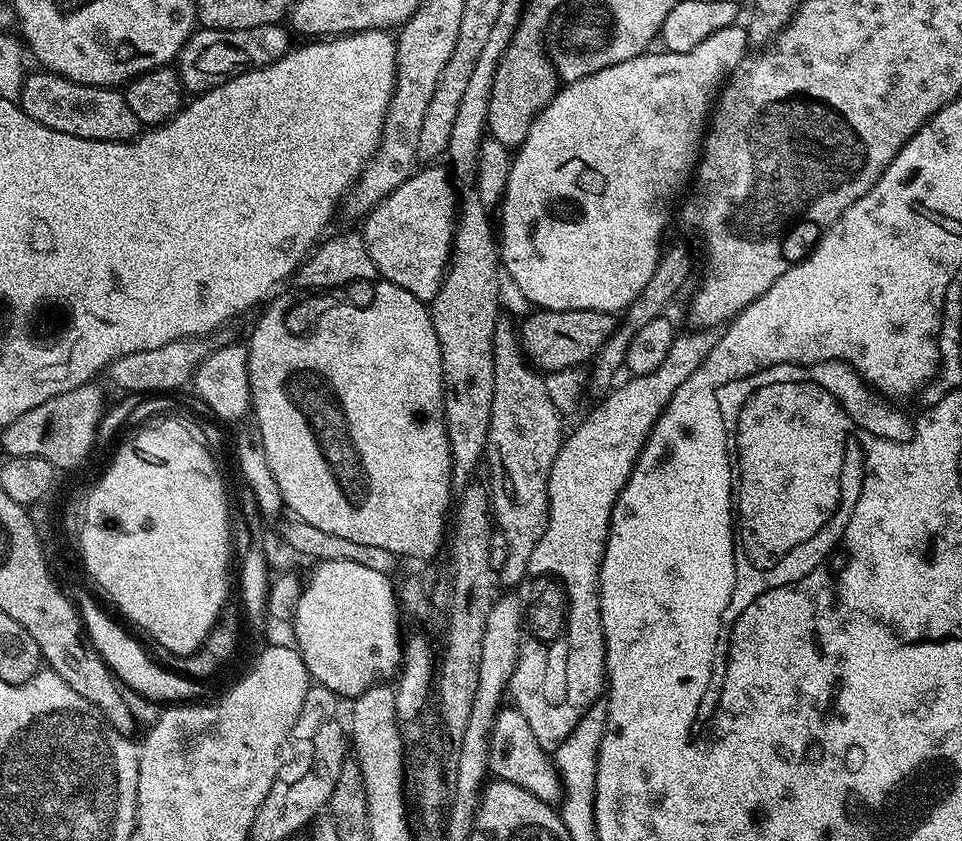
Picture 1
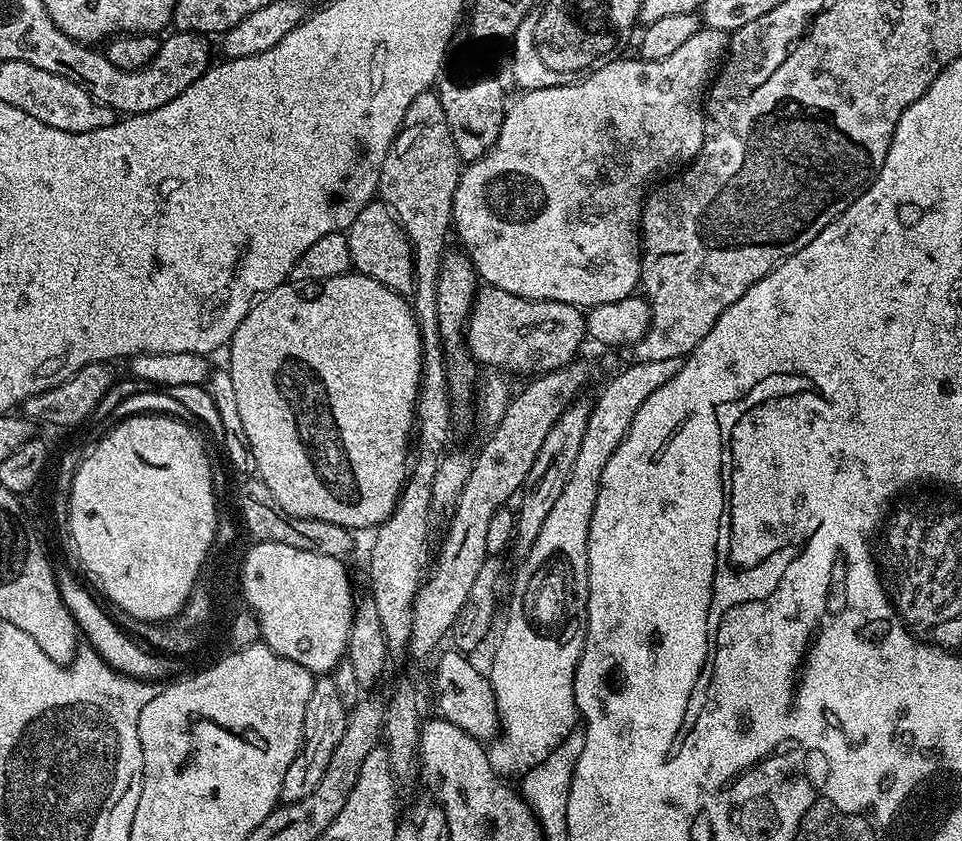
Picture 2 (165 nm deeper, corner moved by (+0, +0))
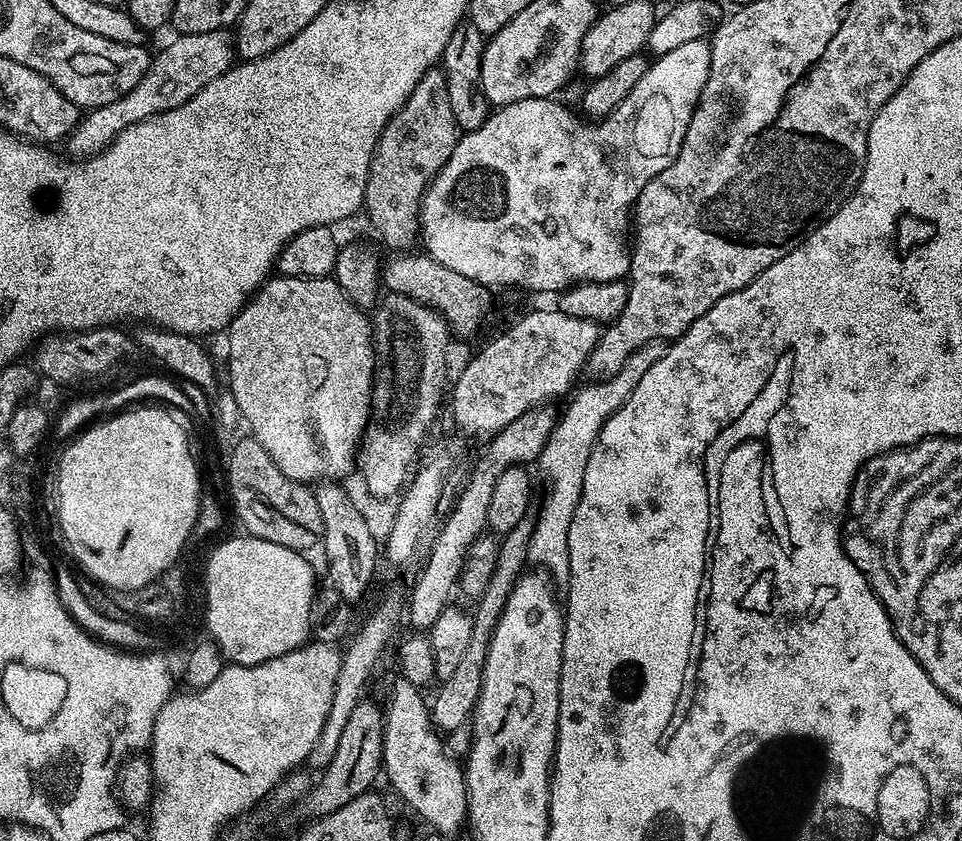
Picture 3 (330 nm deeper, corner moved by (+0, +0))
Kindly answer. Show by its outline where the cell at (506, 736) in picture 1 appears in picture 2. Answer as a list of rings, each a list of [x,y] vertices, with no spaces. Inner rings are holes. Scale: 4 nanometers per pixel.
[[[459,650],[441,651],[435,657],[436,673],[432,676],[432,692],[436,695],[439,719],[458,726],[466,734],[481,742],[497,739],[501,731],[500,716],[496,712],[496,699],[491,679],[471,664],[469,657]]]

